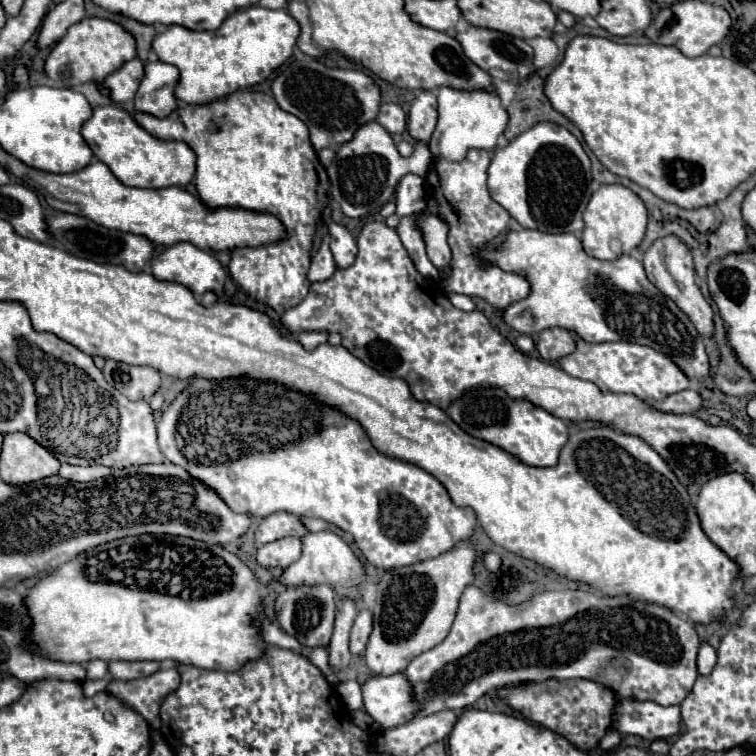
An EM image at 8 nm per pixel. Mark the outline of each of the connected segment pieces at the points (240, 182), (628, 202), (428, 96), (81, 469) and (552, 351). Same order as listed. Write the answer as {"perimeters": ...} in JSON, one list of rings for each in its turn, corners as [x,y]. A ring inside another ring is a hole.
{"perimeters":[[[[237,90],[227,96],[227,100],[215,100],[205,106],[179,106],[173,110],[167,118],[155,118],[145,112],[133,112],[135,122],[145,128],[151,136],[161,140],[181,140],[193,148],[197,154],[197,174],[195,174],[195,186],[199,192],[199,198],[209,208],[221,208],[221,206],[233,206],[233,208],[245,208],[245,210],[265,210],[277,216],[285,228],[287,238],[277,244],[267,244],[259,248],[237,248],[231,254],[229,270],[237,284],[241,284],[257,302],[265,302],[275,312],[285,312],[293,306],[297,306],[309,292],[309,250],[311,240],[317,228],[317,220],[321,218],[321,210],[327,204],[329,198],[329,178],[325,168],[321,170],[321,162],[309,144],[309,132],[297,116],[285,112],[275,104],[273,96],[267,96],[263,92],[251,92],[251,90]]],[[[609,184],[601,186],[593,198],[587,204],[587,210],[583,212],[583,248],[589,256],[599,258],[599,260],[617,260],[623,254],[629,254],[635,250],[647,230],[647,210],[637,194],[633,194],[629,188],[619,186],[619,184]],[[613,242],[619,242],[619,250],[613,248]]],[[[423,90],[411,104],[407,132],[417,142],[429,142],[437,124],[437,96],[431,90]]],[[[61,464],[59,476],[71,482],[93,482],[99,478],[105,478],[111,474],[111,468],[105,466],[71,466],[71,464]]],[[[547,328],[541,332],[541,348],[539,354],[547,362],[557,362],[567,354],[573,354],[577,348],[575,336],[565,328]]]]}

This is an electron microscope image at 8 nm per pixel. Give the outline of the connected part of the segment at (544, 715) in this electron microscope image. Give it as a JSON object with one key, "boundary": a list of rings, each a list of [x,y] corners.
{"boundary":[[[547,678],[543,682],[521,682],[509,684],[505,688],[497,688],[495,694],[515,712],[521,712],[531,722],[567,738],[573,746],[583,752],[593,752],[599,746],[599,740],[607,734],[613,724],[613,710],[617,708],[615,692],[593,680],[573,678],[573,680],[557,680]]]}

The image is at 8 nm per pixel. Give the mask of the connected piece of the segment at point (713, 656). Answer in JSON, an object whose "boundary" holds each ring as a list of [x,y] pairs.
{"boundary":[[[703,642],[703,644],[699,646],[697,654],[698,673],[703,676],[709,675],[713,670],[713,666],[715,666],[715,662],[717,662],[717,652],[715,652],[715,648],[713,648],[709,642]]]}

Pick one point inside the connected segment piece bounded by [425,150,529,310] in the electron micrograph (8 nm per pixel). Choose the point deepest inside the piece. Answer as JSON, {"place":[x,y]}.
{"place":[465,204]}

